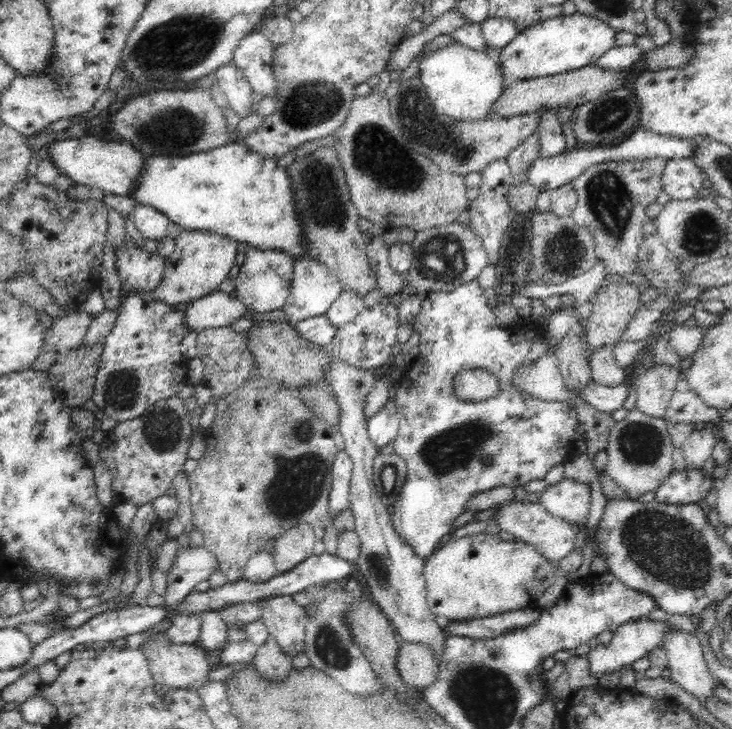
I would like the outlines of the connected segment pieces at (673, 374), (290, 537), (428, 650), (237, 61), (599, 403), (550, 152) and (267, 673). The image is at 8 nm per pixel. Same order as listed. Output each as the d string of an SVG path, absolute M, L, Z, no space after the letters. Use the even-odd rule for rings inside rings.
M653 364L635 378L636 409L656 418L663 418L672 393L680 380L682 368Z
M302 522L276 539L273 557L278 574L290 572L308 557L315 555L313 549L317 538L317 530Z
M401 643L396 666L404 683L424 690L439 675L439 664L433 649L427 644Z
M261 32L248 34L242 38L233 53L233 63L248 79L253 92L263 97L276 94L277 82L274 78L274 44Z
M590 381L580 392L576 392L576 395L582 397L596 410L612 413L624 406L624 401L628 398L628 386L626 383L622 383L609 387Z
M539 111L537 114L541 118L538 122L541 156L550 158L550 156L558 156L566 152L566 138L555 112Z
M269 637L262 646L259 646L252 664L262 678L279 681L293 669L292 661L293 658L285 654L274 638Z

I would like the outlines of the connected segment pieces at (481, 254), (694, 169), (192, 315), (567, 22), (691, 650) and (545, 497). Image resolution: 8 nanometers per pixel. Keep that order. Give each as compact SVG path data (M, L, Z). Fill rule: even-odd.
M458 222L416 231L412 243L414 260L405 274L410 286L426 296L431 292L452 292L462 284L474 280L488 266L484 241L470 228Z
M693 158L670 159L663 170L663 191L676 200L690 200L703 189L705 174Z
M218 288L186 308L185 325L188 330L198 333L208 328L226 327L249 310L236 296Z
M580 12L560 15L532 24L512 40L499 56L500 73L506 85L539 77L571 72L594 64L608 49L614 47L618 31L612 26Z
M671 628L666 639L663 648L668 656L666 667L670 669L671 678L705 704L705 700L714 695L716 679L707 667L700 640L694 633L678 628Z
M569 478L549 485L539 494L539 504L548 515L564 520L578 528L586 526L590 505L590 487Z

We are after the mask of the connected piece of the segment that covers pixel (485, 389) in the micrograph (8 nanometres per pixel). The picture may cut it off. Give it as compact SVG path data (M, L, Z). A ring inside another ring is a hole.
M466 369L455 376L453 391L460 400L486 400L499 391L499 382L487 370Z

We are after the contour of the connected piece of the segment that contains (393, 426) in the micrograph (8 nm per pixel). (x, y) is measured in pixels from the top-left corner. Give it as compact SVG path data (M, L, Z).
M391 395L384 406L367 420L367 433L375 448L384 448L396 438L399 420L398 409Z

